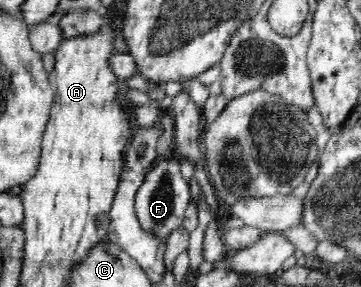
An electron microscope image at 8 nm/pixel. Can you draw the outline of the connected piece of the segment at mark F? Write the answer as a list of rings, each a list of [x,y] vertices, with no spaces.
[[[166,155],[159,157],[154,163],[153,169],[146,175],[146,181],[135,193],[135,211],[142,227],[147,231],[157,232],[161,237],[168,239],[168,235],[181,227],[185,209],[191,199],[191,189],[183,178],[180,163],[176,157]]]

